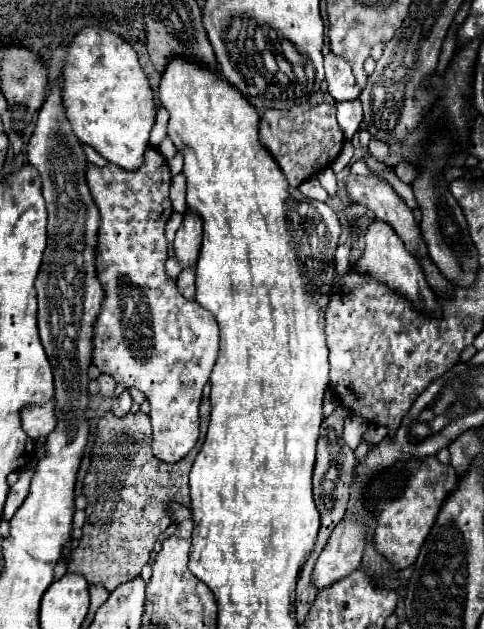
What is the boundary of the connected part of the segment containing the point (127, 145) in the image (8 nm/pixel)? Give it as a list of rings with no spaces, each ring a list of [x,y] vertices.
[[[84,28],[68,46],[60,82],[66,116],[76,136],[108,162],[136,172],[144,162],[150,130],[156,120],[154,94],[138,64],[136,50],[110,30]]]

